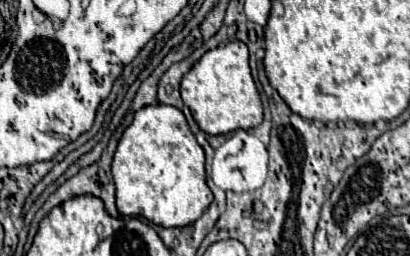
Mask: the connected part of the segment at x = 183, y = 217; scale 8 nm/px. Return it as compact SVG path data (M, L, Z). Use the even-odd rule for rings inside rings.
M148 105L134 115L132 125L124 131L118 143L112 175L120 215L140 215L162 227L192 225L214 199L206 185L204 151L196 143L184 113L172 105Z

